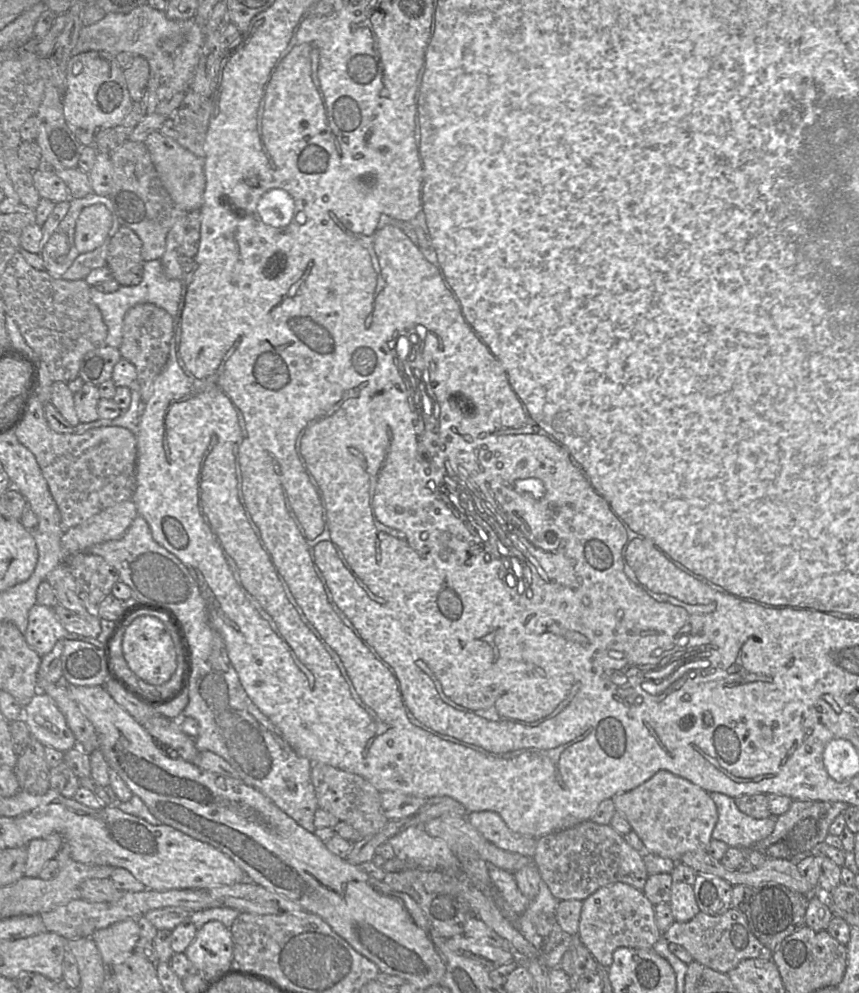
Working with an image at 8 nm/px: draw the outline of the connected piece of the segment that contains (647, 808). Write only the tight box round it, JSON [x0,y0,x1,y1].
[612,771,718,862]

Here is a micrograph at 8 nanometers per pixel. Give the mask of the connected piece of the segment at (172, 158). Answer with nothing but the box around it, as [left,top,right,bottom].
[144,131,206,212]

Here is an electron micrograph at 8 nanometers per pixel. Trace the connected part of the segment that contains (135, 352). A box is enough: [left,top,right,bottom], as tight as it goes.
[119,303,174,404]

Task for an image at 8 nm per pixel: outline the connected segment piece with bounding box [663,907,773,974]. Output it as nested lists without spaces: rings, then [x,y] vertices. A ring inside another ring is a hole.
[[[732,907],[721,915],[709,915],[699,911],[687,922],[674,921],[663,936],[669,943],[682,946],[695,962],[724,974],[745,959],[772,959],[773,951],[766,948],[754,936],[746,915]]]

